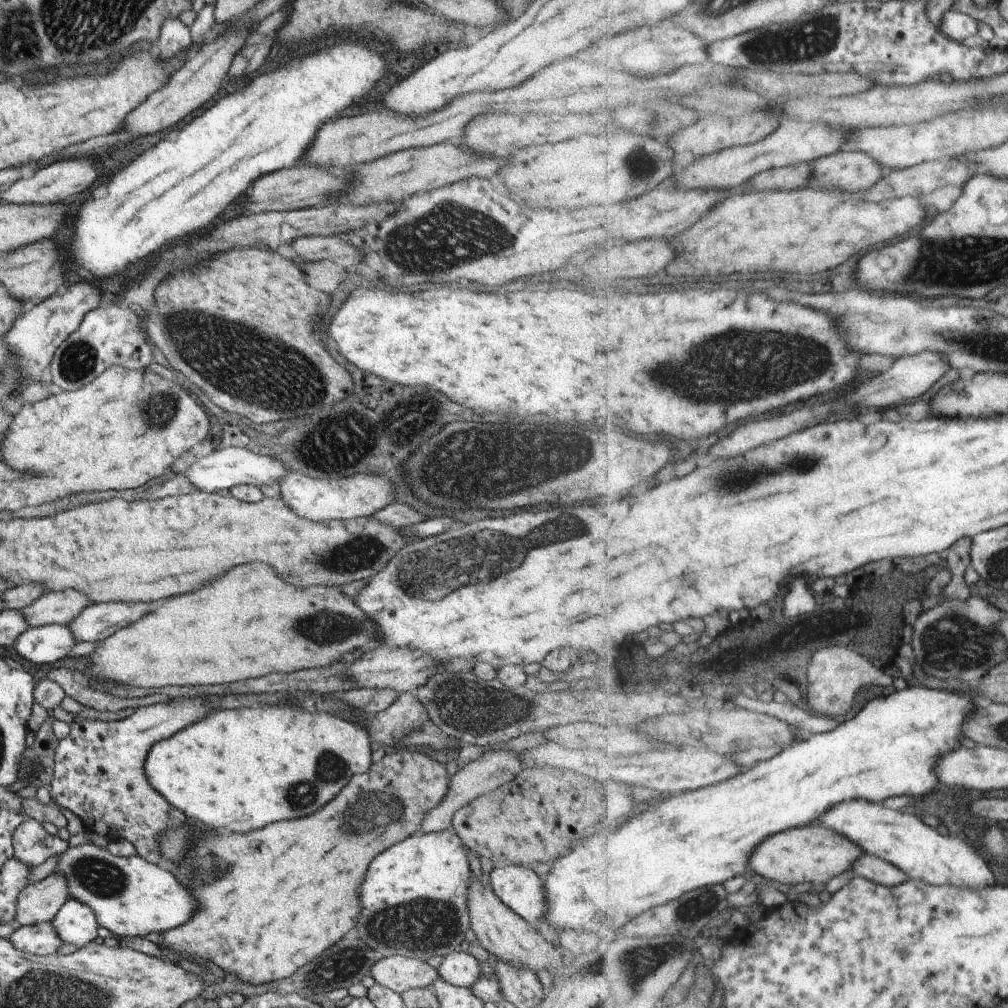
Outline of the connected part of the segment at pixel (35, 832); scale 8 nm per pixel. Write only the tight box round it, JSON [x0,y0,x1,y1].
[11,819,68,866]

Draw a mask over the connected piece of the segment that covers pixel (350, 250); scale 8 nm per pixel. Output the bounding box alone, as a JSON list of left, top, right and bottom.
[291,235,362,270]

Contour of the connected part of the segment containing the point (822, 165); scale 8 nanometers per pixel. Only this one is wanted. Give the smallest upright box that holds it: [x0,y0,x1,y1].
[803,150,887,194]

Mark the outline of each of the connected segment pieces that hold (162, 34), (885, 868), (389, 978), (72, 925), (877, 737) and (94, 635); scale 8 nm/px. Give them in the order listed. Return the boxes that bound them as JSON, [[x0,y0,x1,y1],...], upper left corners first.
[[145,18,190,58],[854,854,910,887],[369,955,439,995],[50,897,97,947],[541,687,987,932],[65,602,153,642]]

